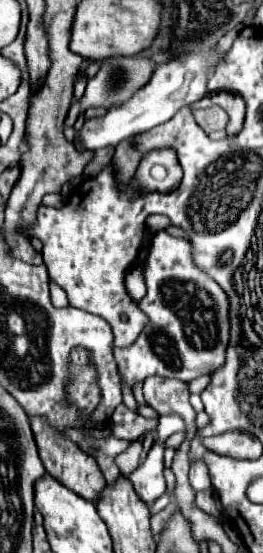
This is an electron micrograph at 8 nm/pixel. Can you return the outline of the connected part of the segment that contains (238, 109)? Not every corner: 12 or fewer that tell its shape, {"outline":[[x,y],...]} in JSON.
{"outline":[[208,92],[194,110],[220,106],[228,114],[228,136],[244,122],[246,104],[238,94]]}

